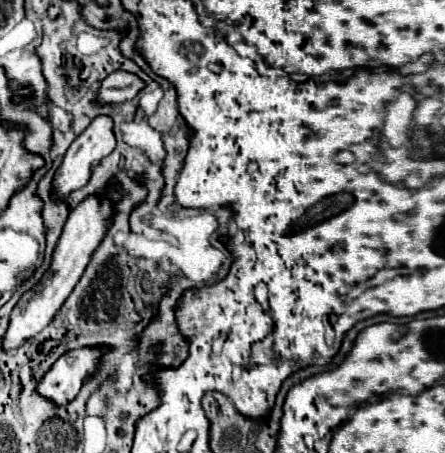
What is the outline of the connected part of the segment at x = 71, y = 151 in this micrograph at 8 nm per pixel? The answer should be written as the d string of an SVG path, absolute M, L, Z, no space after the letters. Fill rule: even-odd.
M100 116L100 118L94 118L92 124L70 144L70 148L66 150L64 154L64 160L60 164L60 168L56 170L54 174L54 180L52 180L52 188L54 188L54 194L52 194L52 200L54 202L64 202L68 198L70 192L82 188L90 174L92 174L92 162L96 160L102 160L104 156L108 156L116 146L116 138L114 138L114 132L112 132L112 118L110 116Z

